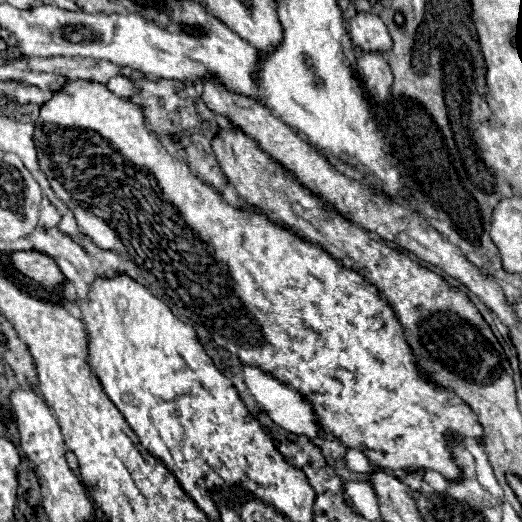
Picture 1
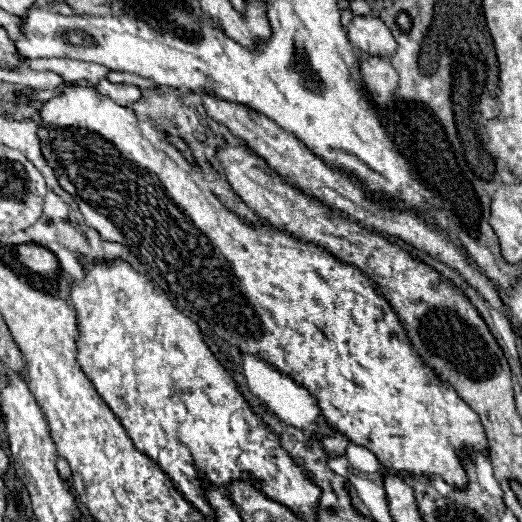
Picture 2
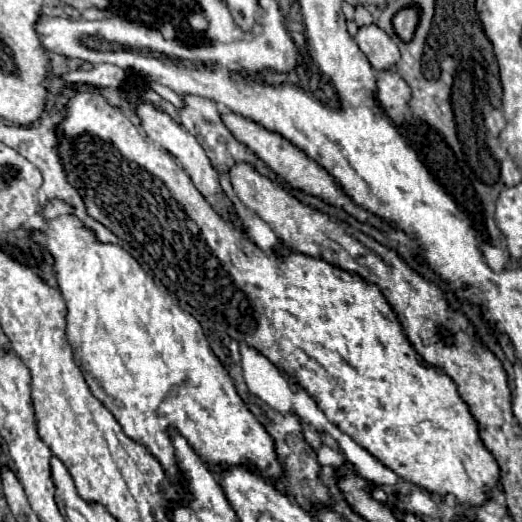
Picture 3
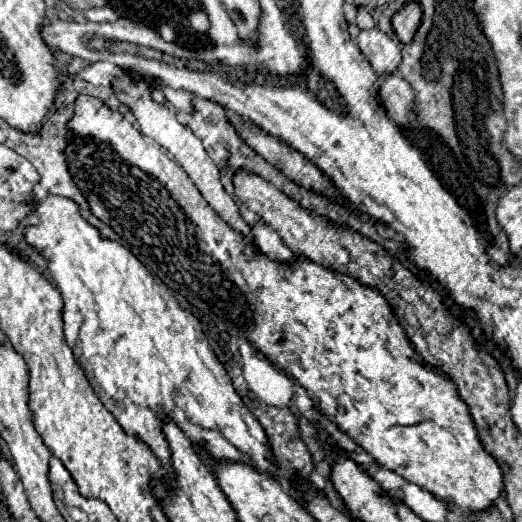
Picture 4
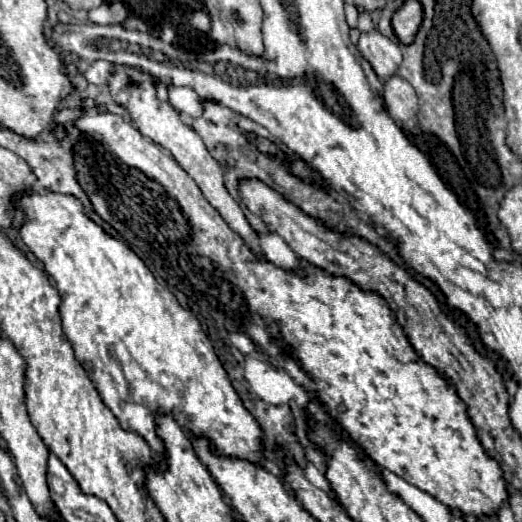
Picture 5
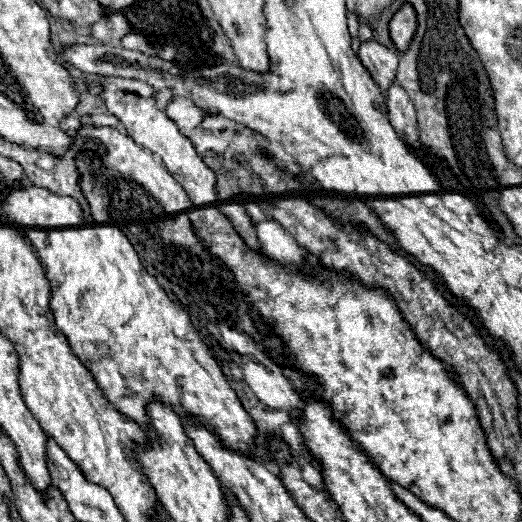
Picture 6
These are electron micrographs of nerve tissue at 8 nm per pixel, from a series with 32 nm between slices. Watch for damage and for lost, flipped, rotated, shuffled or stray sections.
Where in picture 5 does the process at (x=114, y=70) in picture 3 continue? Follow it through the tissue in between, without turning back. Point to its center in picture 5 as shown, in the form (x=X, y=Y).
(x=99, y=73)

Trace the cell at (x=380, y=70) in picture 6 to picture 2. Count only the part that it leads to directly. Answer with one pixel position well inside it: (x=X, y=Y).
(x=369, y=35)

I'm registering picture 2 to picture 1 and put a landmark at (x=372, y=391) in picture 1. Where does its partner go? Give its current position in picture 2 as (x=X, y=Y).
(x=374, y=386)

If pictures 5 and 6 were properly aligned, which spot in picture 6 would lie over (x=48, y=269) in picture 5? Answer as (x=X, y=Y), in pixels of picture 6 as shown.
(x=42, y=255)

